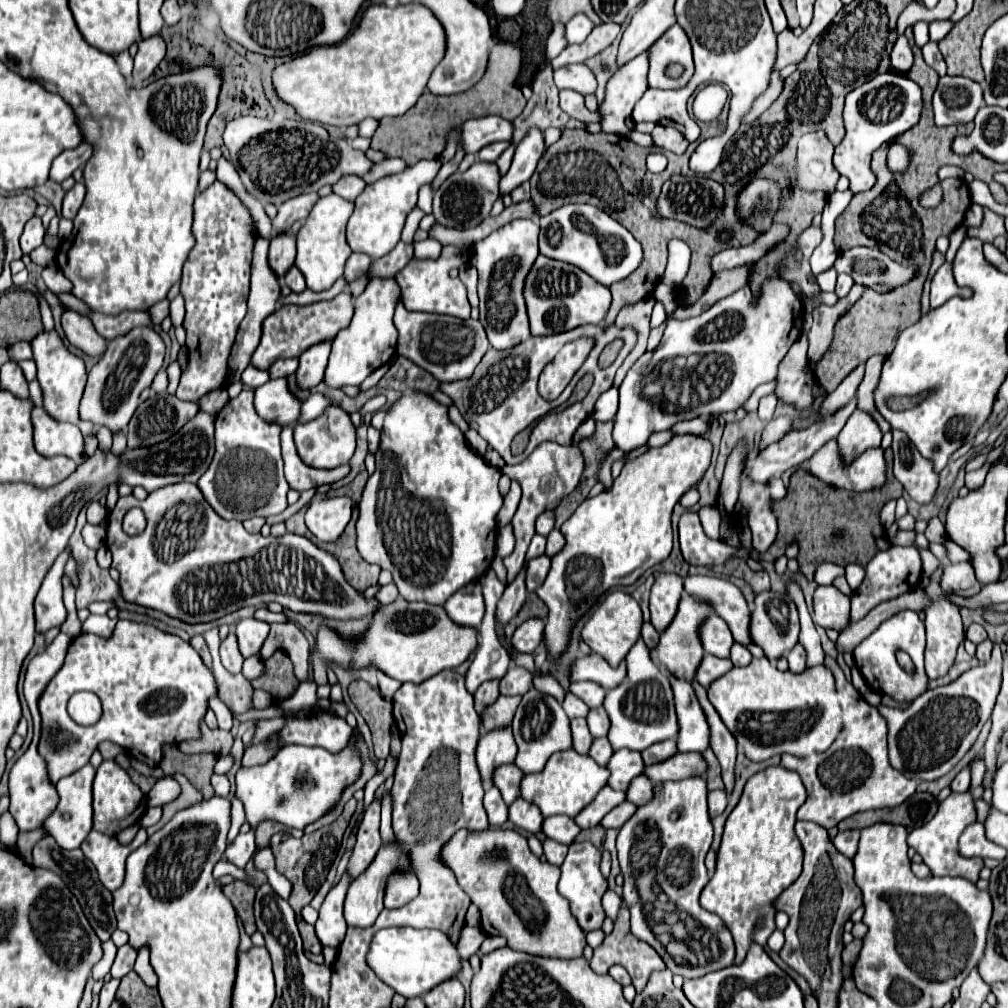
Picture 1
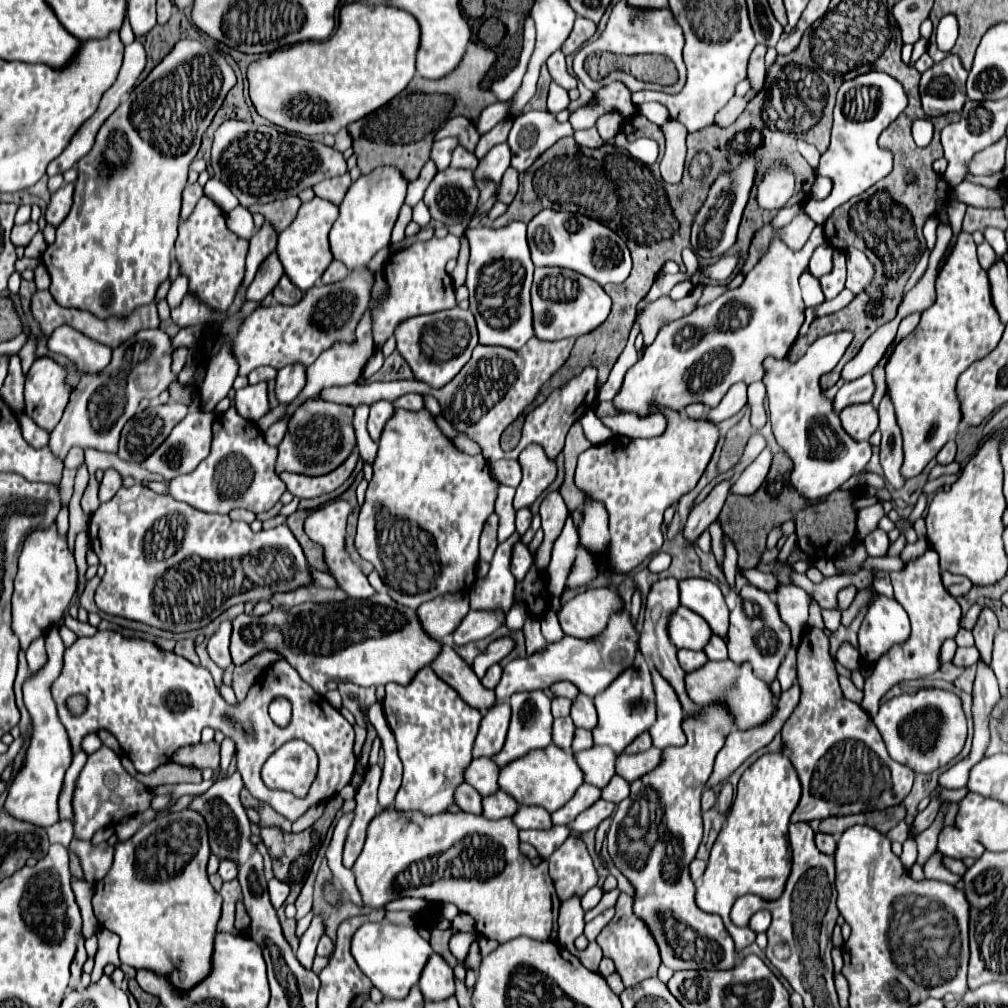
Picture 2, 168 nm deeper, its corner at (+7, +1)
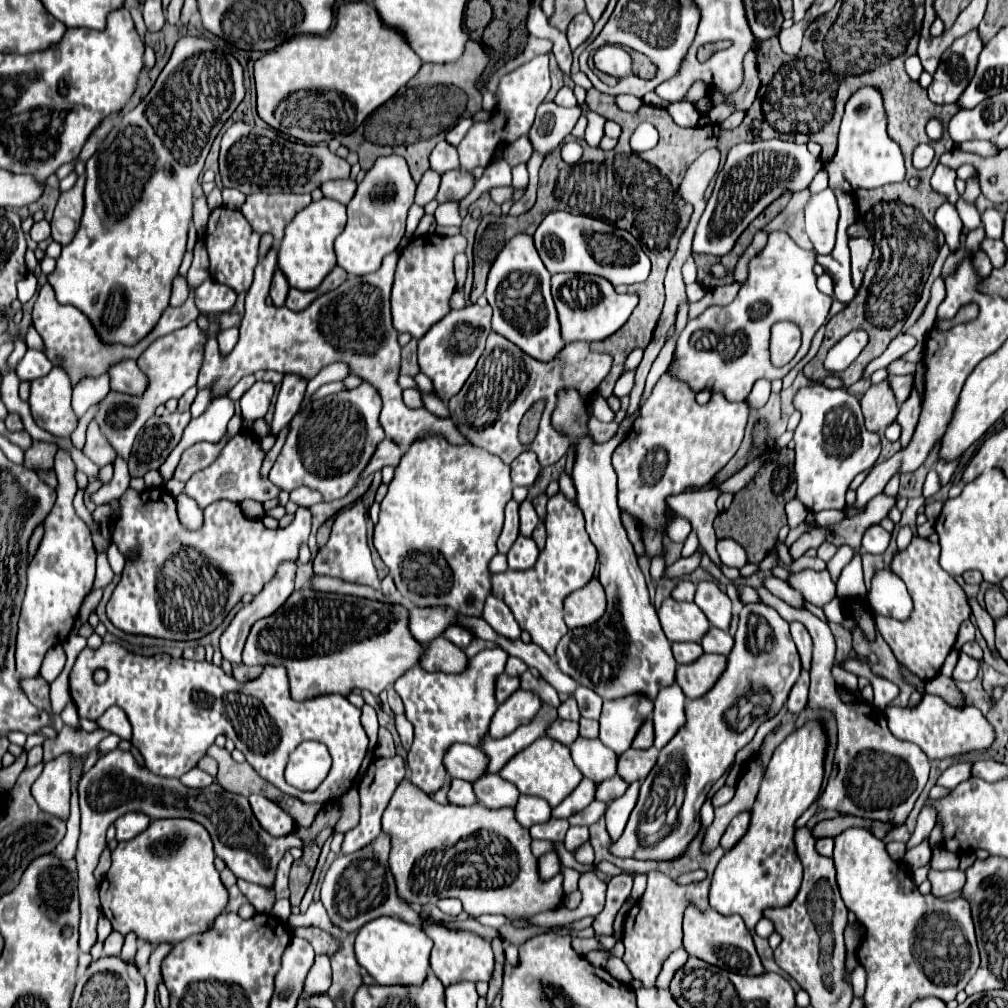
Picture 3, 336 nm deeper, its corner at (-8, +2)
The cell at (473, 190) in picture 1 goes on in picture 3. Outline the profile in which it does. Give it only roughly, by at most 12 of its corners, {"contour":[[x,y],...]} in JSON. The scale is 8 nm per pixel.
{"contour":[[446,171],[438,203],[462,201],[474,185],[468,171]]}

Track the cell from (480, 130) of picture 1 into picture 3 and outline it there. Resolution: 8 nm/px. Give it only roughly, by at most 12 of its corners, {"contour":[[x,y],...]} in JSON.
{"contour":[[440,141],[430,153],[430,169],[456,169],[456,147]]}

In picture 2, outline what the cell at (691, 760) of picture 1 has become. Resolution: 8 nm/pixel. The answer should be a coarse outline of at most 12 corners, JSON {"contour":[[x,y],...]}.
{"contour":[[657,748],[635,756],[623,752],[617,774],[627,782],[653,772],[663,762]]}

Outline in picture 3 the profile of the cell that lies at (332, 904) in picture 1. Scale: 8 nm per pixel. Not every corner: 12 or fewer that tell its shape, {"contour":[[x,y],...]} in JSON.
{"contour":[[316,955],[306,977],[306,995],[322,995],[330,989],[330,959]]}

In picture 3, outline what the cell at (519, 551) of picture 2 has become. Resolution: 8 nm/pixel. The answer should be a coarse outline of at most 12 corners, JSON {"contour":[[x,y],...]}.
{"contour":[[518,535],[508,551],[508,569],[530,569],[536,563],[534,539]]}

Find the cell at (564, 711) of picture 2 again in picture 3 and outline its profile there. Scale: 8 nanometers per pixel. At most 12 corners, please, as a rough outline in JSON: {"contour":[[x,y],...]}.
{"contour":[[568,697],[558,707],[560,719],[578,721],[578,705],[574,697]]}

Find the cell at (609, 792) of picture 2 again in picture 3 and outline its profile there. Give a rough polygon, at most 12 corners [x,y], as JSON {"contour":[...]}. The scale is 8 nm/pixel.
{"contour":[[614,775],[596,785],[598,801],[610,803],[628,789],[626,781]]}

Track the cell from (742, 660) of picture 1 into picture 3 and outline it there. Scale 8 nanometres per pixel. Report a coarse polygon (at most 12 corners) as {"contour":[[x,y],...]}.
{"contour":[[710,627],[702,637],[704,653],[728,655],[730,633]]}

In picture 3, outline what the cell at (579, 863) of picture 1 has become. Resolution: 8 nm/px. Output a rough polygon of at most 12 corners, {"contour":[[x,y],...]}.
{"contour":[[570,827],[564,839],[568,851],[574,851],[590,839],[588,827]]}

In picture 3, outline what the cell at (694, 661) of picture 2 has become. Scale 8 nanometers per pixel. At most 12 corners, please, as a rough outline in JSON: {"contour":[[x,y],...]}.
{"contour":[[672,643],[678,665],[692,663],[700,653],[700,643]]}

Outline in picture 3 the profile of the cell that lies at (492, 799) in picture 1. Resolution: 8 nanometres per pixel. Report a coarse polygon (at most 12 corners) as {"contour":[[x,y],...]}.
{"contour":[[452,779],[448,803],[476,803],[472,785],[464,779]]}

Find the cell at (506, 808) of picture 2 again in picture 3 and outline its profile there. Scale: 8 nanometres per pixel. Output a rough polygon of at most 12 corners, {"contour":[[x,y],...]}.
{"contour":[[500,775],[474,783],[476,799],[488,809],[514,807],[518,789]]}

